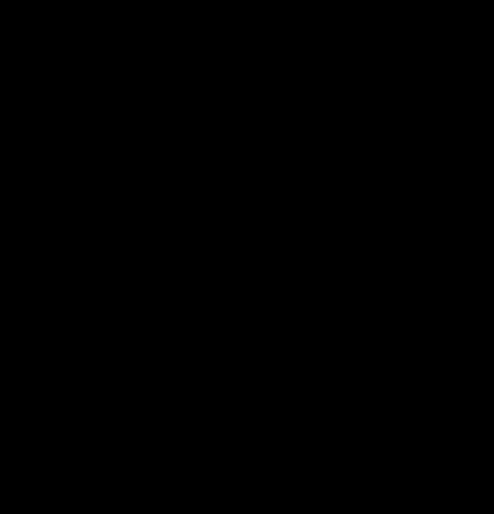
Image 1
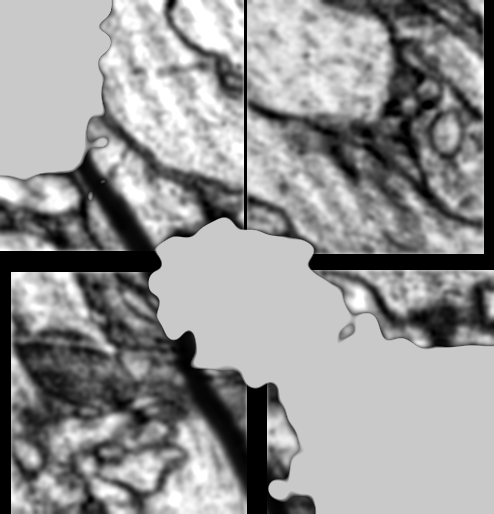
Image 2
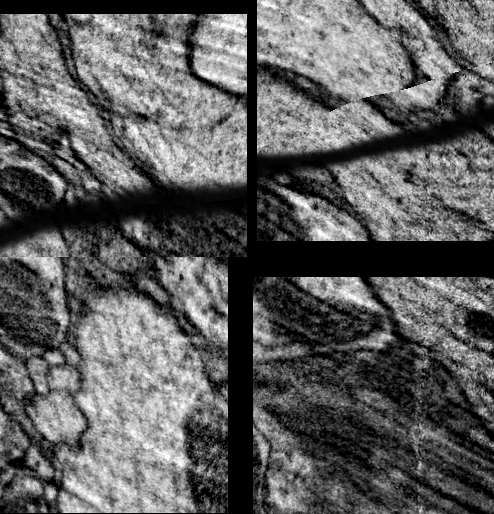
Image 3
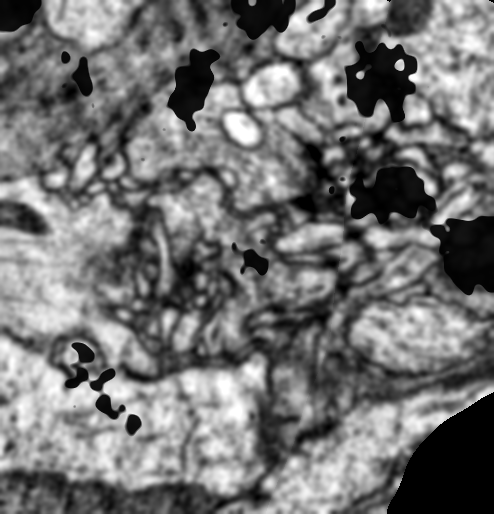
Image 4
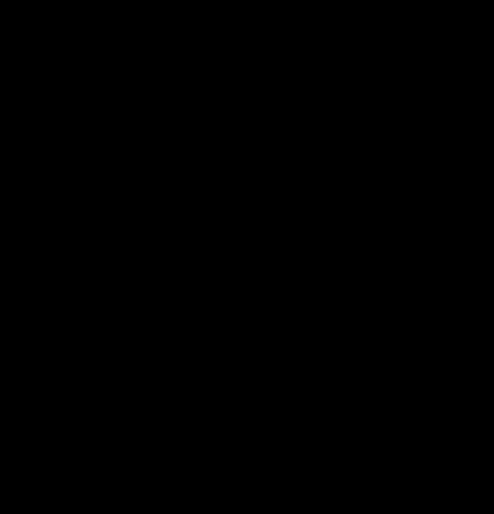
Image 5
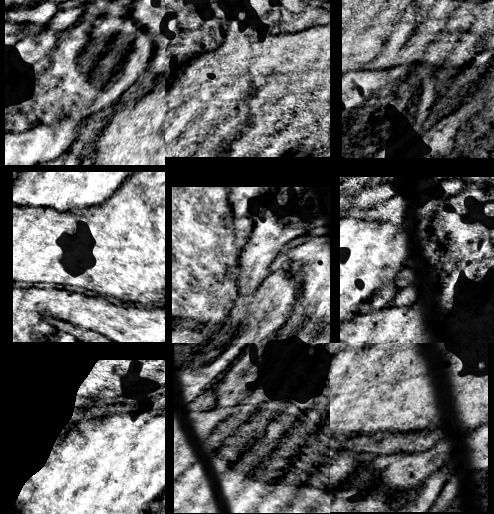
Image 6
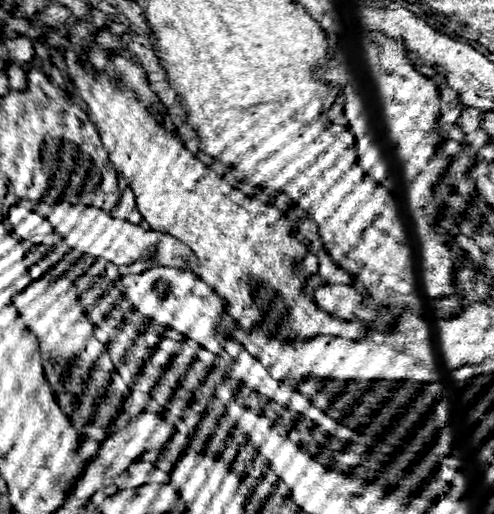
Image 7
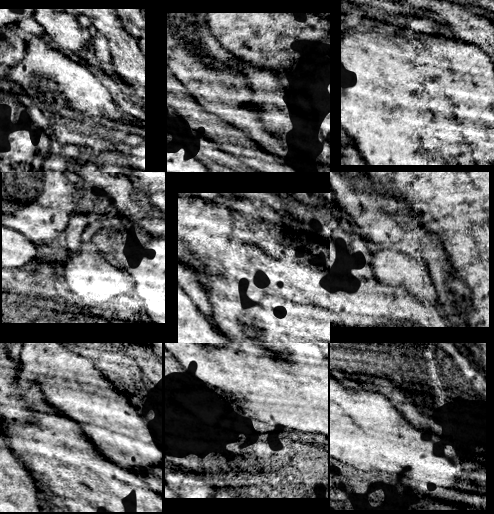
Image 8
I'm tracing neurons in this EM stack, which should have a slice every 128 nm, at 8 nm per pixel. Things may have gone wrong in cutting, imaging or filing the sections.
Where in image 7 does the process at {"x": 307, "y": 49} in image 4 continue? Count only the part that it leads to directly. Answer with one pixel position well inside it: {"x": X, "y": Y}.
{"x": 30, "y": 225}

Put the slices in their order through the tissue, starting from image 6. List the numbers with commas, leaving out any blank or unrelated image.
6, 3, 2, 7, 8, 4

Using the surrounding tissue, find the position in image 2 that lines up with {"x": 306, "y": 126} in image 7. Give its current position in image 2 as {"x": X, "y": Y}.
{"x": 196, "y": 90}

